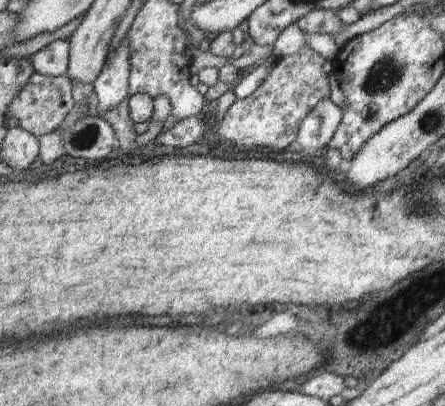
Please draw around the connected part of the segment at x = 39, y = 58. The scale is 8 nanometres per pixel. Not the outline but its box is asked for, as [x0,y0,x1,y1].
[30,39,69,77]

